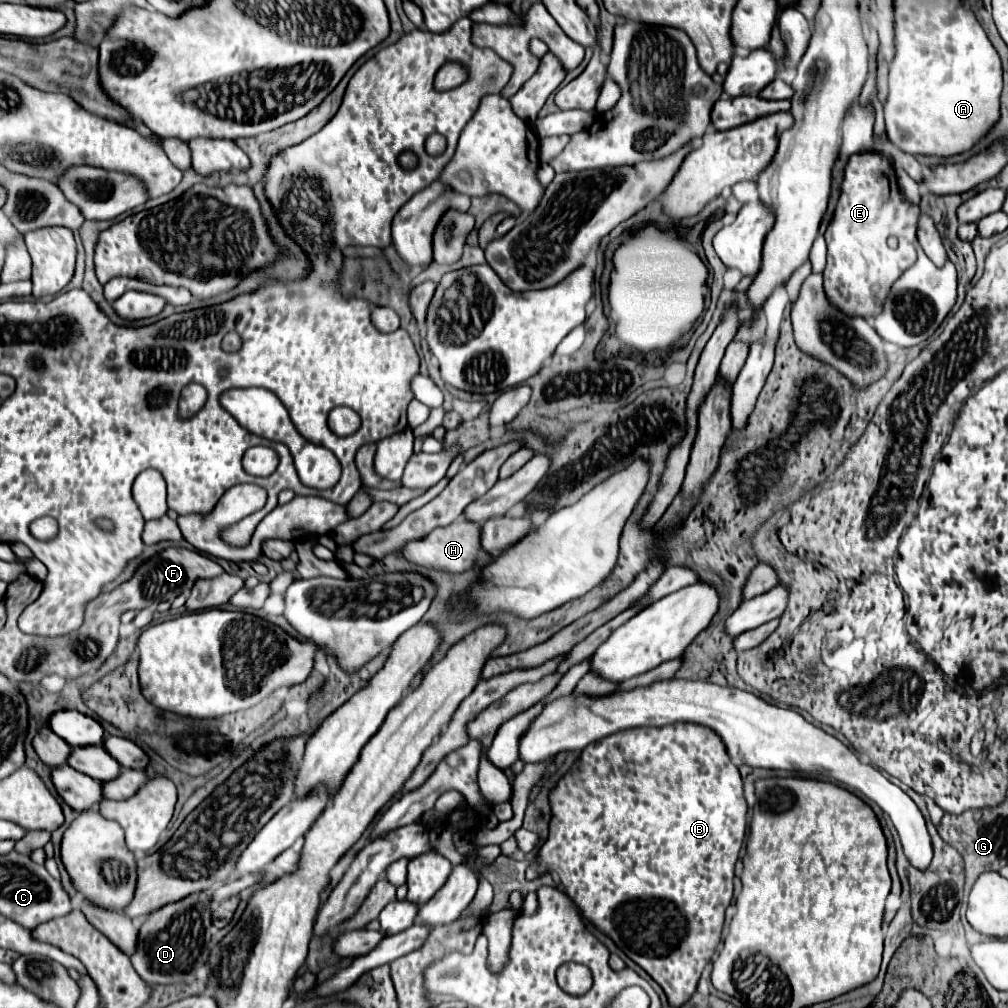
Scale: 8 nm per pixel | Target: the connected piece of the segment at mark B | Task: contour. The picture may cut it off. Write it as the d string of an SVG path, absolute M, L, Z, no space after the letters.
M671 724L665 728L639 728L611 734L611 738L593 742L581 752L573 768L551 790L549 800L553 816L549 824L549 838L539 848L539 870L543 868L547 872L557 872L567 890L567 896L581 908L583 916L593 922L597 930L607 934L635 964L639 964L665 990L667 1000L671 1000L673 1006L679 1006L681 1002L685 1004L695 992L701 972L721 940L725 910L733 898L735 862L739 858L747 828L747 802L743 798L743 782L737 766L729 760L723 742L709 728L695 724Z

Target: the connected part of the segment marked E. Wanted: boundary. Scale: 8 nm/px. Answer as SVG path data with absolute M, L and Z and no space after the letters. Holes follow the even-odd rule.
M875 152L853 154L845 166L841 196L825 230L825 292L849 316L873 318L891 284L917 260L915 232L919 206L903 202L891 164ZM889 188L889 194L887 194Z

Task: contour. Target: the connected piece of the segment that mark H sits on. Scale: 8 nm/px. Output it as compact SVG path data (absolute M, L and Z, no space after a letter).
M459 518L453 524L449 524L449 526L435 528L425 538L411 540L411 542L403 544L397 552L407 562L411 562L411 564L415 564L419 568L431 568L431 570L439 570L439 572L459 574L459 572L465 572L465 570L473 568L473 564L475 564L475 554L479 550L479 530L481 530L479 524Z

